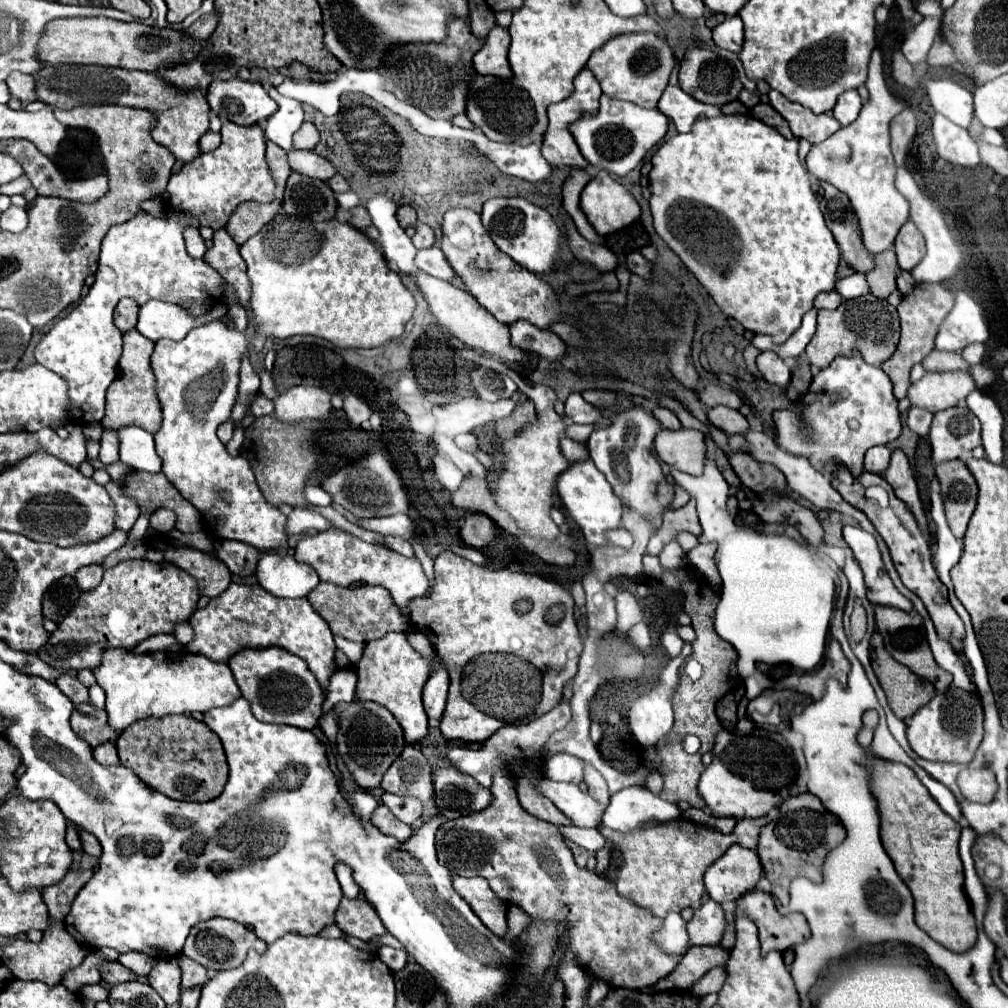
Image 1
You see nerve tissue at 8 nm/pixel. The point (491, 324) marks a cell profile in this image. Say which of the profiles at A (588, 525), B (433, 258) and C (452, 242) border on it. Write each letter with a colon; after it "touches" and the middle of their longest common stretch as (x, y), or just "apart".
A: apart
B: touches (433, 276)
C: touches (487, 309)

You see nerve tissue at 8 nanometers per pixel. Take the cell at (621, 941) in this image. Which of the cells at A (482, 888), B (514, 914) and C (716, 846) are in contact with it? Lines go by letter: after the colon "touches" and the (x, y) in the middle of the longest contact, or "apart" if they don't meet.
A: touches (488, 885)
B: touches (521, 909)
C: touches (636, 902)

